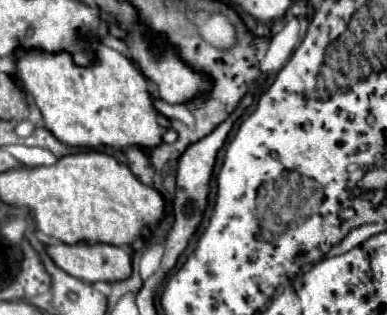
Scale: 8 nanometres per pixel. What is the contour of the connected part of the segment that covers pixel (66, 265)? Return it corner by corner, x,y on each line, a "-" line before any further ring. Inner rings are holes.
76,242
76,244
50,244
46,246
48,256
52,262
62,268
66,274
80,278
84,282
114,282
114,280
124,280
130,276
132,266
130,266
130,252
122,246
112,246
112,244
88,244
88,242

